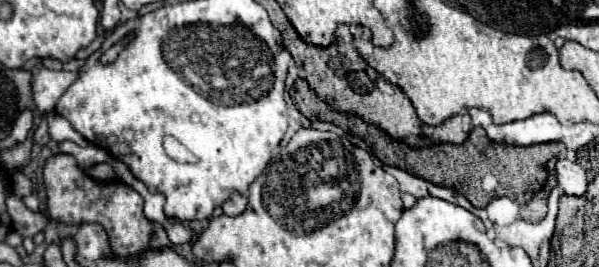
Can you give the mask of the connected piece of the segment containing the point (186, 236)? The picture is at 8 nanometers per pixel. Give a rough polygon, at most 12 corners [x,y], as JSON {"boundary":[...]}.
{"boundary":[[169,221],[165,227],[171,243],[183,245],[193,239],[193,229],[179,221]]}

